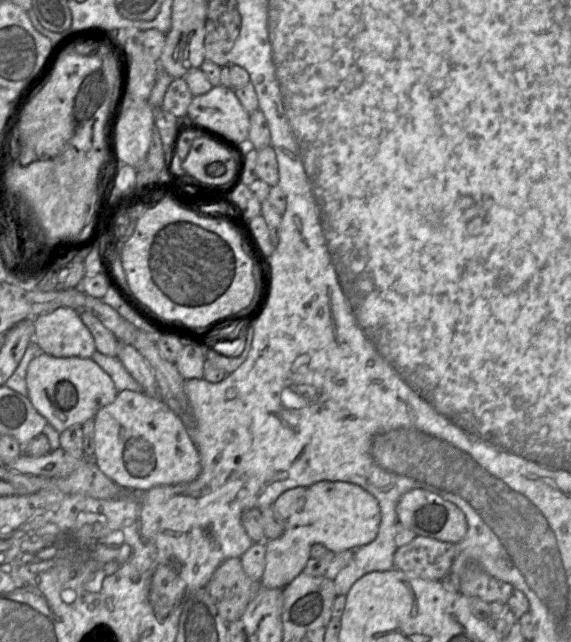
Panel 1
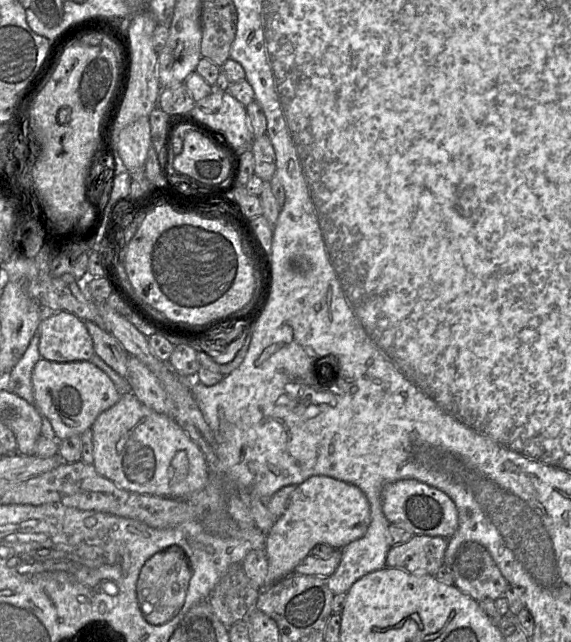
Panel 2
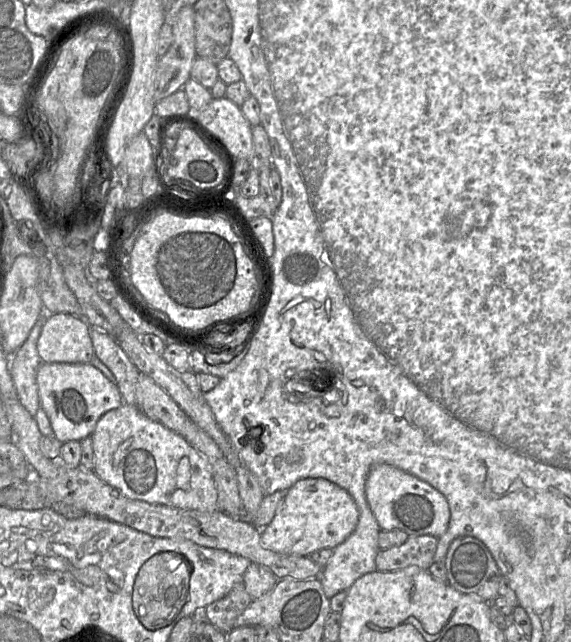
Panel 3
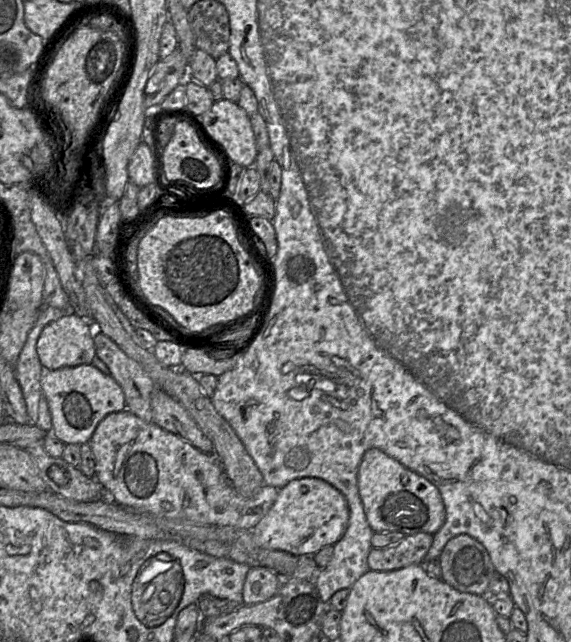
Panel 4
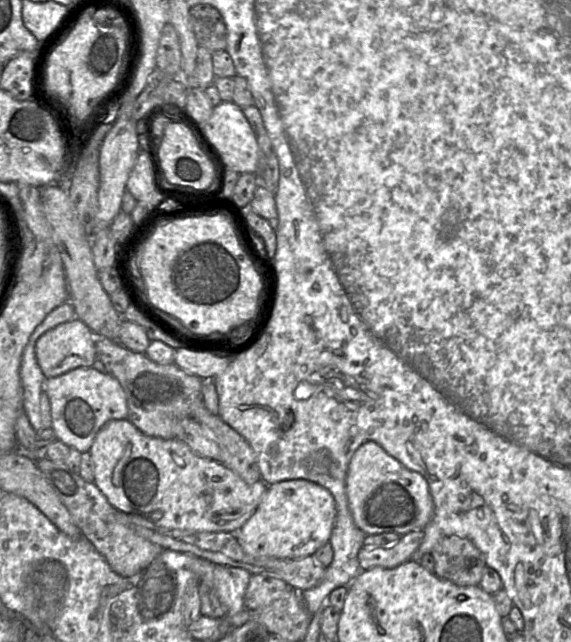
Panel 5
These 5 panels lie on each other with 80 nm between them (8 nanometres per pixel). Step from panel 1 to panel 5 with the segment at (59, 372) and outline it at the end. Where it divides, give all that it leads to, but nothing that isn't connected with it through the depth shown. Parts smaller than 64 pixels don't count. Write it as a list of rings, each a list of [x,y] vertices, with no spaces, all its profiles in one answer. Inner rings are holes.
[[[79,367],[57,377],[45,378],[43,391],[47,392],[51,404],[52,428],[57,439],[81,453],[90,450],[97,433],[108,421],[128,416],[126,396],[119,381],[93,367]]]

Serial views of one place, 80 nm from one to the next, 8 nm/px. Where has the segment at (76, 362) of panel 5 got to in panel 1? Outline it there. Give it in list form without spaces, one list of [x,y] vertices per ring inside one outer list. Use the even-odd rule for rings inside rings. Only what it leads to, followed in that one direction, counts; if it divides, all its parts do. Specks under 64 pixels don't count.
[[[69,307],[36,317],[34,341],[41,352],[57,358],[91,358],[96,351],[94,338],[79,312]]]

